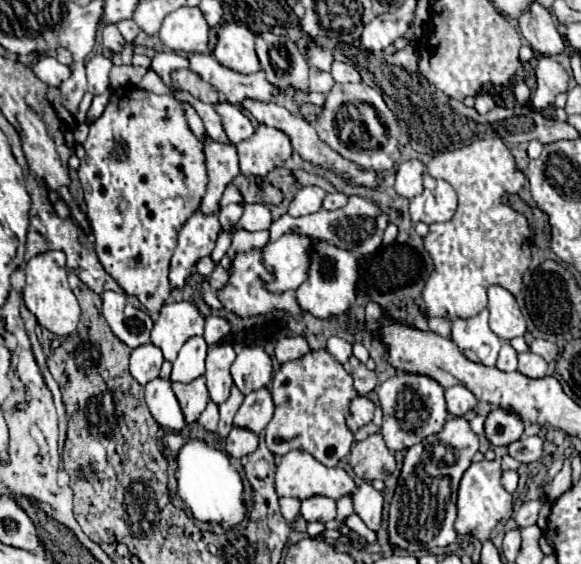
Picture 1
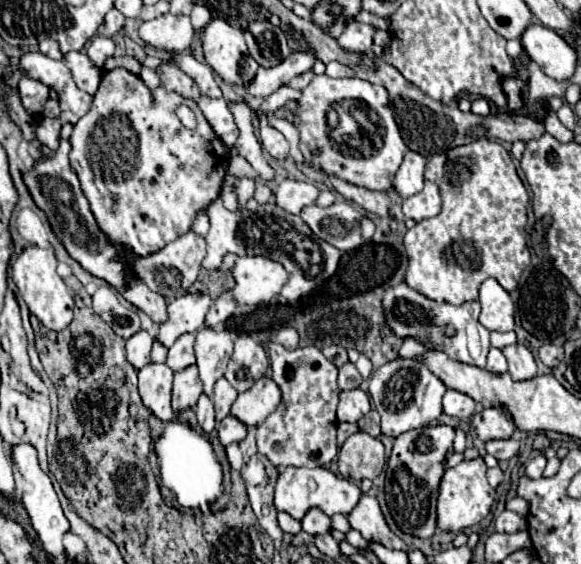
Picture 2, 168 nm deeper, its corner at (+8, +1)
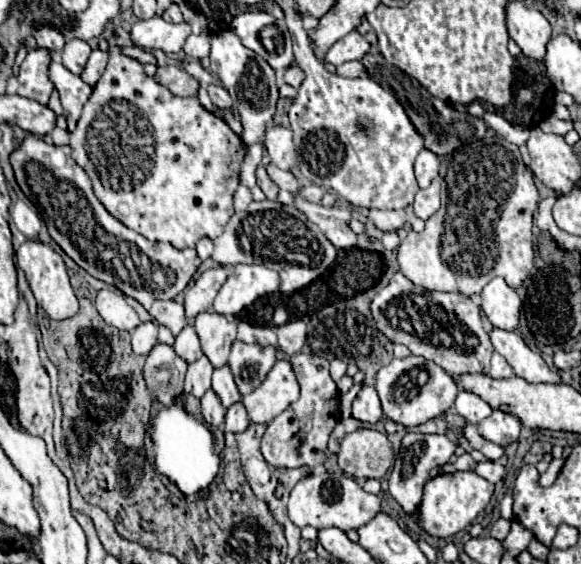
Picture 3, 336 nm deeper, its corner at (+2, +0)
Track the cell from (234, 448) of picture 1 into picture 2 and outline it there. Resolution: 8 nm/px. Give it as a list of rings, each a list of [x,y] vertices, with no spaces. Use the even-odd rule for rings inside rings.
[[[227,416],[223,422],[217,424],[217,432],[221,446],[227,448],[229,444],[239,444],[241,440],[245,440],[247,428],[235,416]]]

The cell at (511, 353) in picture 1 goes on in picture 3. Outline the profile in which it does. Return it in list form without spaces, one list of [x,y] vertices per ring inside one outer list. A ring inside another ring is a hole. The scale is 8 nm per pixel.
[[[493,353],[489,375],[491,375],[493,379],[507,379],[507,377],[513,377],[515,373],[511,371],[511,365],[509,365],[499,353]]]

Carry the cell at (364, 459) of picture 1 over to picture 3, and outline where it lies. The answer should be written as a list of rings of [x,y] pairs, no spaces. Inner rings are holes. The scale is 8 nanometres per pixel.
[[[357,429],[341,441],[339,469],[355,479],[381,479],[393,465],[395,453],[387,435],[375,429]]]

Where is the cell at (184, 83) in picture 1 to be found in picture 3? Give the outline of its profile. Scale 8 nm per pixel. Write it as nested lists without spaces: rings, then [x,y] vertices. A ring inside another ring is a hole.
[[[171,65],[157,67],[157,73],[153,75],[153,79],[163,87],[167,87],[177,97],[197,95],[197,89],[199,89],[199,81],[191,77],[183,67],[171,67]]]

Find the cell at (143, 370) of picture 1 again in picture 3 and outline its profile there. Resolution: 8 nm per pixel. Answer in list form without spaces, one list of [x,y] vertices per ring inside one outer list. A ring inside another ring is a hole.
[[[145,321],[145,323],[137,325],[131,331],[131,343],[133,343],[135,353],[147,355],[153,349],[153,345],[157,343],[157,323]]]

